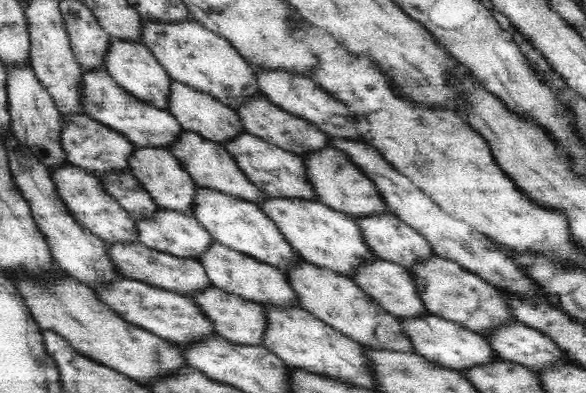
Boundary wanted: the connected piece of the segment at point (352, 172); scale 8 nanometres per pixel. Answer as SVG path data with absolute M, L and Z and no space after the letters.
M327 147L322 151L301 157L304 159L307 177L311 181L317 201L336 211L351 215L355 219L391 213L371 178L367 177L357 164L351 162L342 150Z

